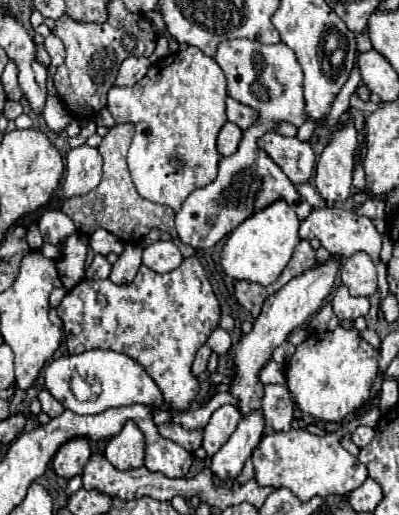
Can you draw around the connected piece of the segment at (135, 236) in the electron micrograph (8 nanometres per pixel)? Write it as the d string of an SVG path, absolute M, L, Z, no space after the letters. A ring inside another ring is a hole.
M116 124L108 130L108 134L102 138L102 144L98 146L98 152L104 160L102 182L84 196L68 198L62 204L62 212L68 214L76 224L76 230L86 236L94 234L96 228L104 228L126 244L126 242L140 242L152 228L158 228L162 232L168 232L172 238L176 238L174 210L168 206L144 200L134 188L134 182L126 166L126 152L128 152L132 134L134 134L132 124Z

